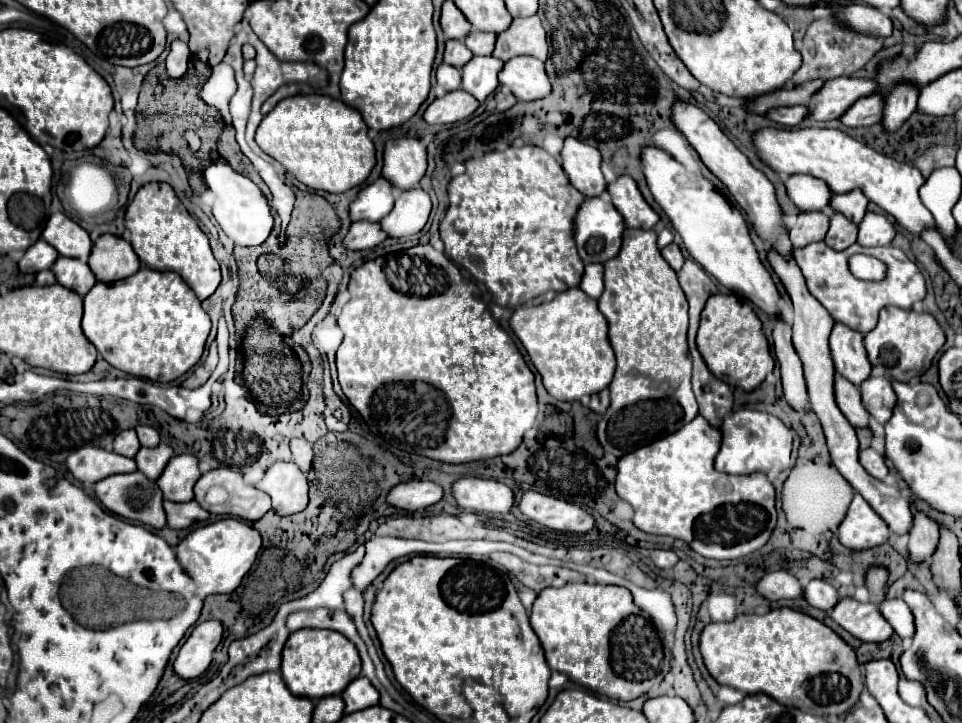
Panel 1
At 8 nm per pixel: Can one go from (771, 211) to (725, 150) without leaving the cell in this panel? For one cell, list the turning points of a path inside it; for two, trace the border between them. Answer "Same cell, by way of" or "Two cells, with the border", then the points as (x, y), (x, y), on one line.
Same cell, by way of (765, 201)

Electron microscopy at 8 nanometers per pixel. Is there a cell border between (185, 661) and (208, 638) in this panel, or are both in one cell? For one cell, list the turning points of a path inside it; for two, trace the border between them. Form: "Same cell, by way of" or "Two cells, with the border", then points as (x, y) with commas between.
Same cell, by way of (198, 653)

